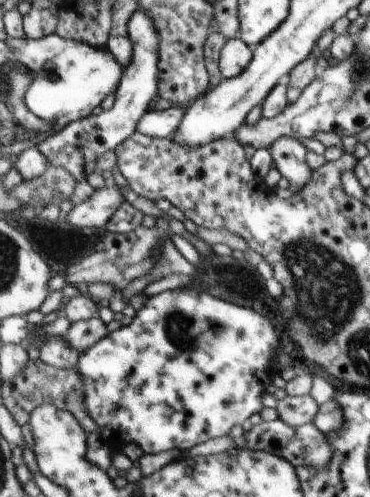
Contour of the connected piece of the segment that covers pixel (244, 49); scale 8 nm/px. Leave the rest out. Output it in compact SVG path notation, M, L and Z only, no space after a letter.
M241 37L232 38L223 49L221 68L227 79L241 76L252 63L255 49Z

